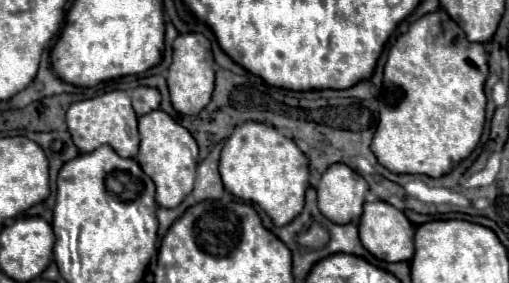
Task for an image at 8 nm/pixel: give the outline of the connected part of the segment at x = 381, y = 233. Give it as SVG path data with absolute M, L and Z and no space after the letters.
M376 200L364 204L364 214L360 218L360 240L364 248L384 262L408 262L414 254L414 224L404 216L402 210L388 202Z

